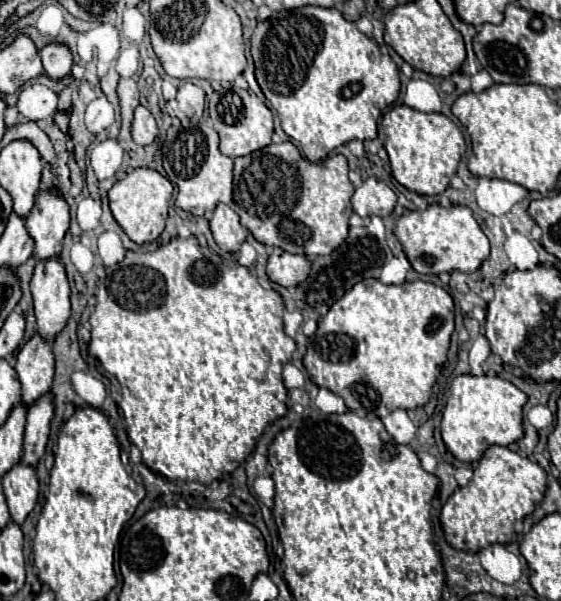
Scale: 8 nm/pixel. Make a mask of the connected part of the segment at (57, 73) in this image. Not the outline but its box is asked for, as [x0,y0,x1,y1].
[40,42,72,80]

